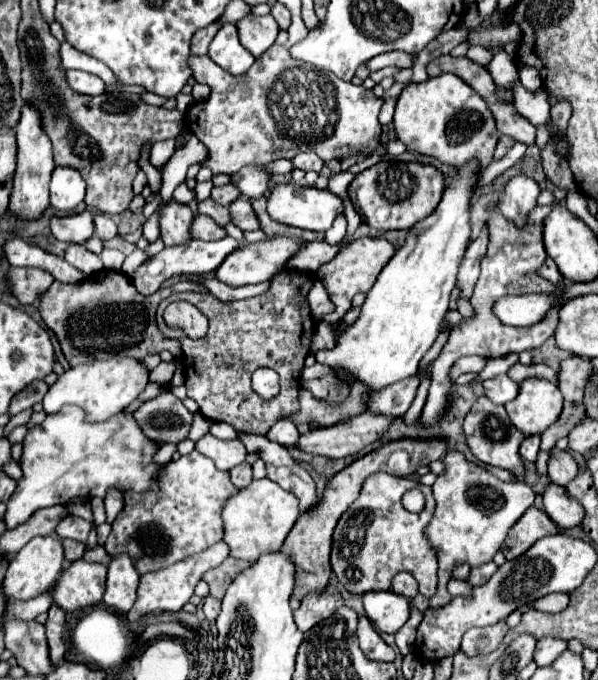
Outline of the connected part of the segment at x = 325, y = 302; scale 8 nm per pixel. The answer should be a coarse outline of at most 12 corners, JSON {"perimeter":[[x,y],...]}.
{"perimeter":[[316,280],[308,302],[314,318],[334,312],[326,288]]}

